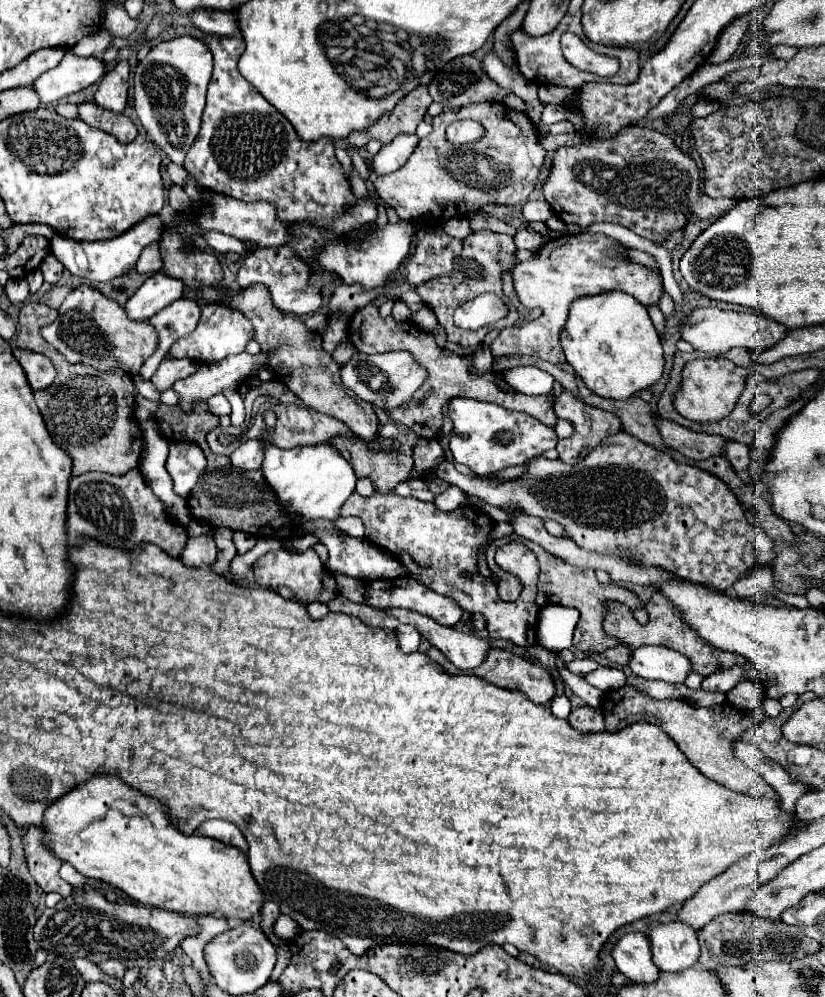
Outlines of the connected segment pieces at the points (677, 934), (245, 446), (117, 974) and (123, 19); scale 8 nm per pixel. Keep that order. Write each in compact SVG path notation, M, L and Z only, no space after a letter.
M681 920L657 924L649 932L653 962L663 972L681 972L699 958L697 932Z
M247 440L229 456L231 464L239 470L259 470L263 462L263 450L257 440Z
M103 960L103 962L99 962L99 966L101 966L101 970L103 970L105 974L109 974L111 978L121 980L121 978L125 976L125 966L123 966L119 960Z
M109 2L103 10L103 18L101 18L101 26L105 26L105 30L111 32L111 36L119 36L125 38L129 36L135 28L137 28L137 20L133 20L123 6Z

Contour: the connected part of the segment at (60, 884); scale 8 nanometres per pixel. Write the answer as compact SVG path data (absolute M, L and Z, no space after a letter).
M27 828L23 836L23 850L27 856L29 872L43 892L59 892L61 896L71 896L73 888L59 878L59 868L63 862L41 844L41 834L43 832L39 828Z

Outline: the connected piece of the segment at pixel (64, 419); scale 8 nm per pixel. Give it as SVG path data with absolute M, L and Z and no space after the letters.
M25 304L19 314L19 334L17 346L35 350L47 356L55 370L55 382L41 392L35 392L35 402L41 410L45 426L53 438L53 442L65 450L73 460L73 476L81 476L85 472L97 470L105 474L127 474L131 468L139 466L139 458L143 452L143 444L139 444L139 428L137 436L133 434L133 404L135 404L135 386L133 380L121 370L97 372L85 364L69 364L55 348L51 348L39 334L41 326L53 322L57 318L57 310L47 304Z

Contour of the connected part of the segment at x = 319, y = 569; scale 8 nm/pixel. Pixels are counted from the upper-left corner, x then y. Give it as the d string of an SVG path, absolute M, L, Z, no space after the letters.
M281 548L277 552L267 552L253 566L253 572L255 572L255 580L259 586L269 588L269 590L277 590L281 584L285 584L301 604L309 604L309 602L327 604L339 594L335 576L325 570L325 566L321 564L321 560L313 548L309 548L303 554L293 554L287 548Z

